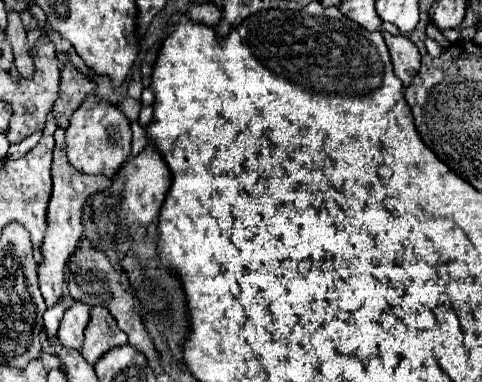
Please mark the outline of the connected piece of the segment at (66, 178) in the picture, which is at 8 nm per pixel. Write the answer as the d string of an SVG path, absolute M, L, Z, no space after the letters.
M57 128L55 130L55 150L53 150L53 166L51 166L51 176L53 176L53 194L51 194L51 204L47 212L47 238L43 240L43 262L39 264L39 288L43 292L43 298L47 300L47 308L51 308L63 294L63 272L69 262L69 256L73 254L75 246L79 244L83 236L83 226L81 226L81 208L83 202L93 196L95 192L101 192L103 188L111 186L111 180L105 176L91 176L91 174L81 174L75 168L71 168L67 154L65 154L65 130Z

